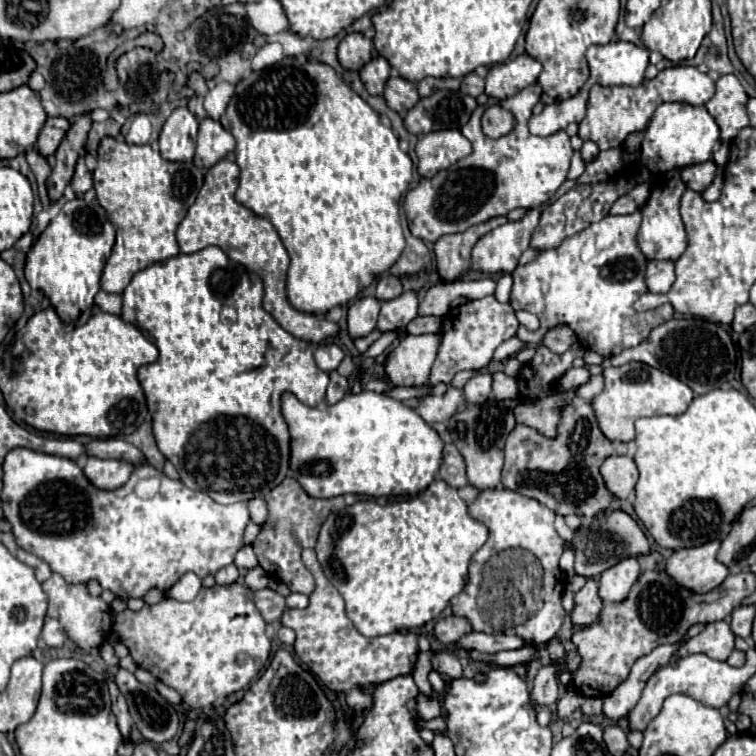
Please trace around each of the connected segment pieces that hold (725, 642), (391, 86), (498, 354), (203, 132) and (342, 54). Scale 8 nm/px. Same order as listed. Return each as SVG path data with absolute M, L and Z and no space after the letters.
M715 621L715 623L709 623L699 635L691 637L679 649L679 657L687 657L693 653L705 653L711 659L725 661L735 649L733 639L735 635L731 631L731 625L727 621Z
M391 77L387 81L383 97L387 101L387 107L397 111L399 115L405 115L419 101L417 85L411 81L405 81L401 77Z
M515 335L515 337L503 341L503 343L497 347L497 351L495 351L495 359L497 359L497 361L505 361L505 359L517 355L523 347L525 347L525 343Z
M205 117L199 123L199 137L195 149L195 165L197 167L213 167L217 161L225 159L227 153L235 149L235 137L221 127L219 121Z
M347 33L337 47L337 59L343 69L359 71L371 59L371 49L373 43L361 33Z

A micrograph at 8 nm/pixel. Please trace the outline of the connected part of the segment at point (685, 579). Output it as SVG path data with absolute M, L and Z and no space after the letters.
M709 541L699 547L675 551L665 565L669 579L693 593L709 593L719 587L729 571L717 561L719 541Z

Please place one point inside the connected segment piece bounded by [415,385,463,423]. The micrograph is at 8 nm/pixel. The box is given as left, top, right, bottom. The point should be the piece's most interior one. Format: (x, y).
(432, 409)

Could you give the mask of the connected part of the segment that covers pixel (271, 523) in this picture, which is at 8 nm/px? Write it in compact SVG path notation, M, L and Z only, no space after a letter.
M287 477L281 481L281 485L271 489L263 499L267 503L269 517L261 525L261 531L253 543L253 551L259 559L259 565L267 571L269 577L283 581L291 591L309 595L315 589L315 579L301 561L301 549L307 545L315 545L319 527L323 525L323 521L327 519L327 515L331 511L343 509L343 507L355 503L357 497L341 495L341 497L333 497L333 499L313 499L297 485L297 481L293 477Z

